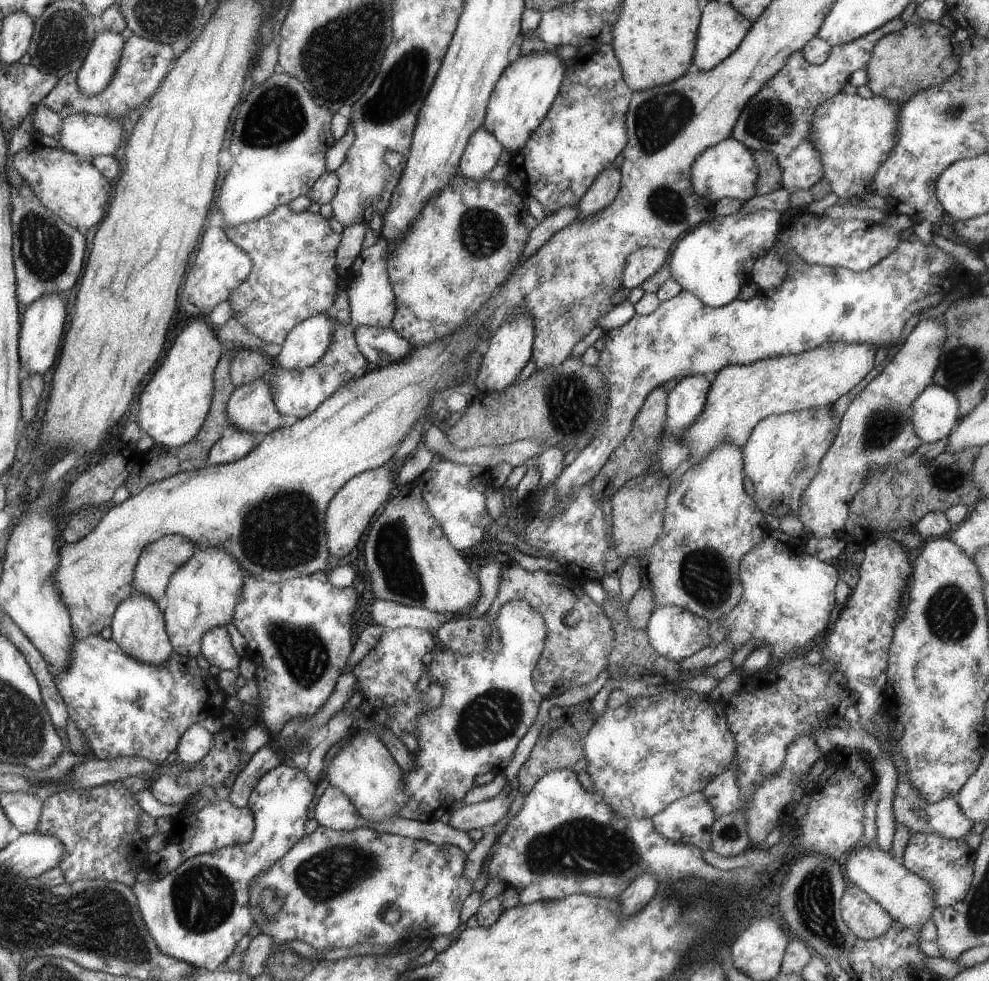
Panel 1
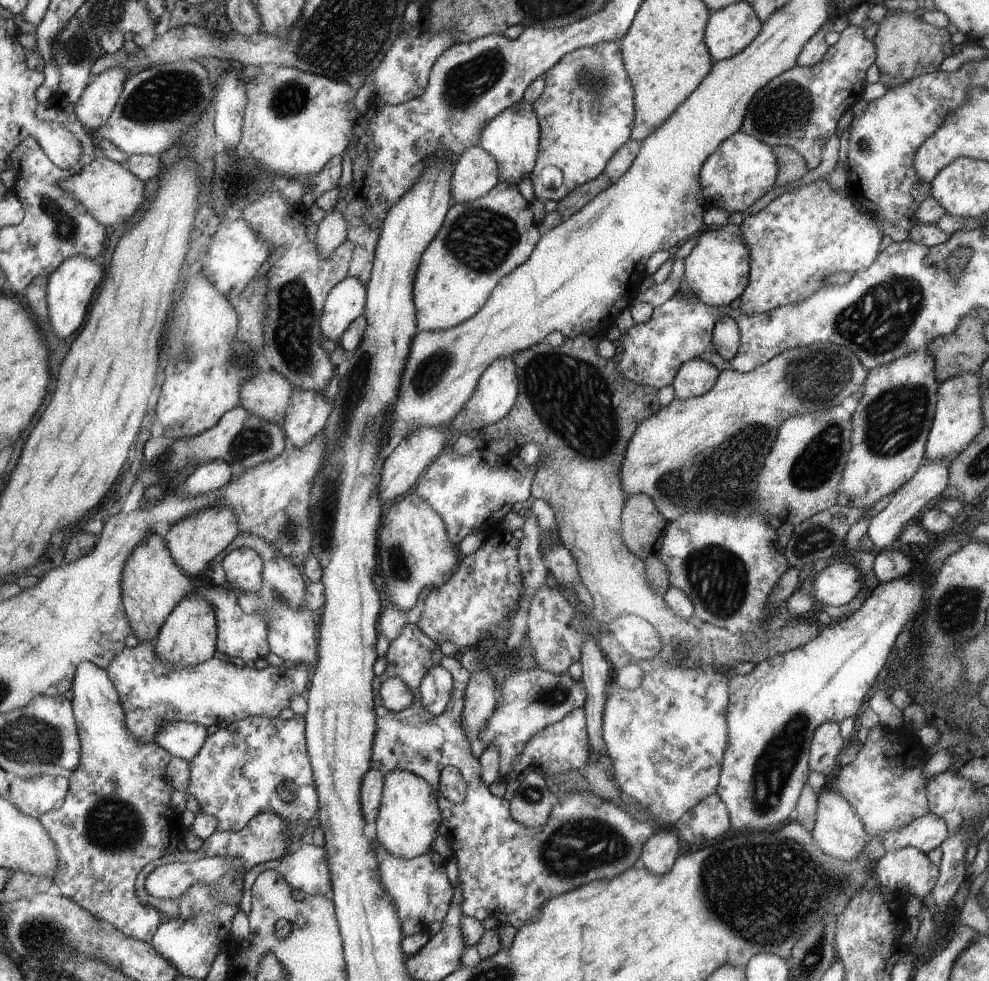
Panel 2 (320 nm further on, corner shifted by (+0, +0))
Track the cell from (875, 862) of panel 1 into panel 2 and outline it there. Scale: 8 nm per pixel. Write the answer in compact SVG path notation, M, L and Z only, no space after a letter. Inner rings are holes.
M822 788L817 795L817 813L814 828L811 830L822 852L845 861L854 859L863 851L864 845L873 838L866 832L862 819L852 805L838 792Z

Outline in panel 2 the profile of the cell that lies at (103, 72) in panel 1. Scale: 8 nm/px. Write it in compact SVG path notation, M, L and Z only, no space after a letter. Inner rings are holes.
M122 68L108 69L91 79L73 109L86 128L97 131L109 120L122 92L126 80L125 73Z

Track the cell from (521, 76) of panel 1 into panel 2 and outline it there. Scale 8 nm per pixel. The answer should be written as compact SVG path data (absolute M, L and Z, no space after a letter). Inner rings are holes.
M522 100L503 110L483 128L479 147L491 153L497 160L500 180L518 187L518 182L536 170L541 136L542 128L534 106Z

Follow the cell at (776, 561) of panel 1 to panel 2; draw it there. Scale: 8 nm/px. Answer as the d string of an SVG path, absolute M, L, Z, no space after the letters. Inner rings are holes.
M830 562L815 578L813 595L815 608L823 604L844 606L867 589L860 569L851 562Z

